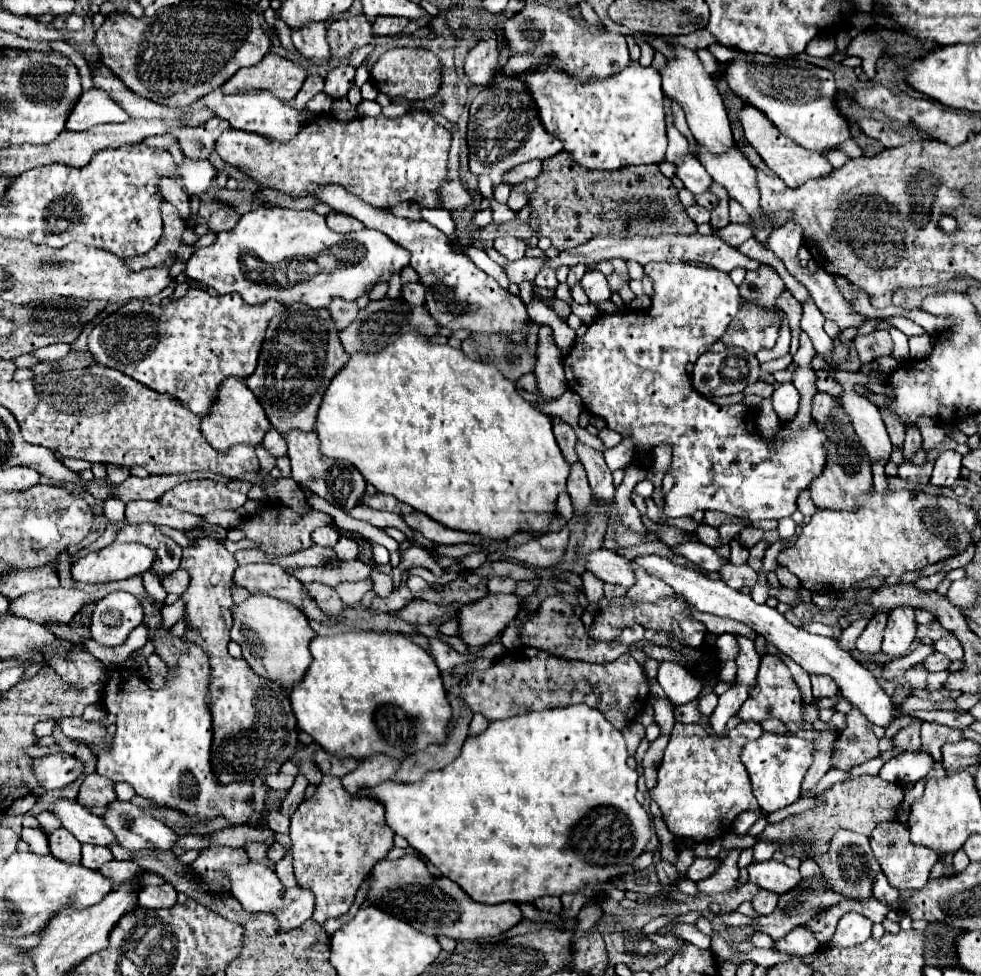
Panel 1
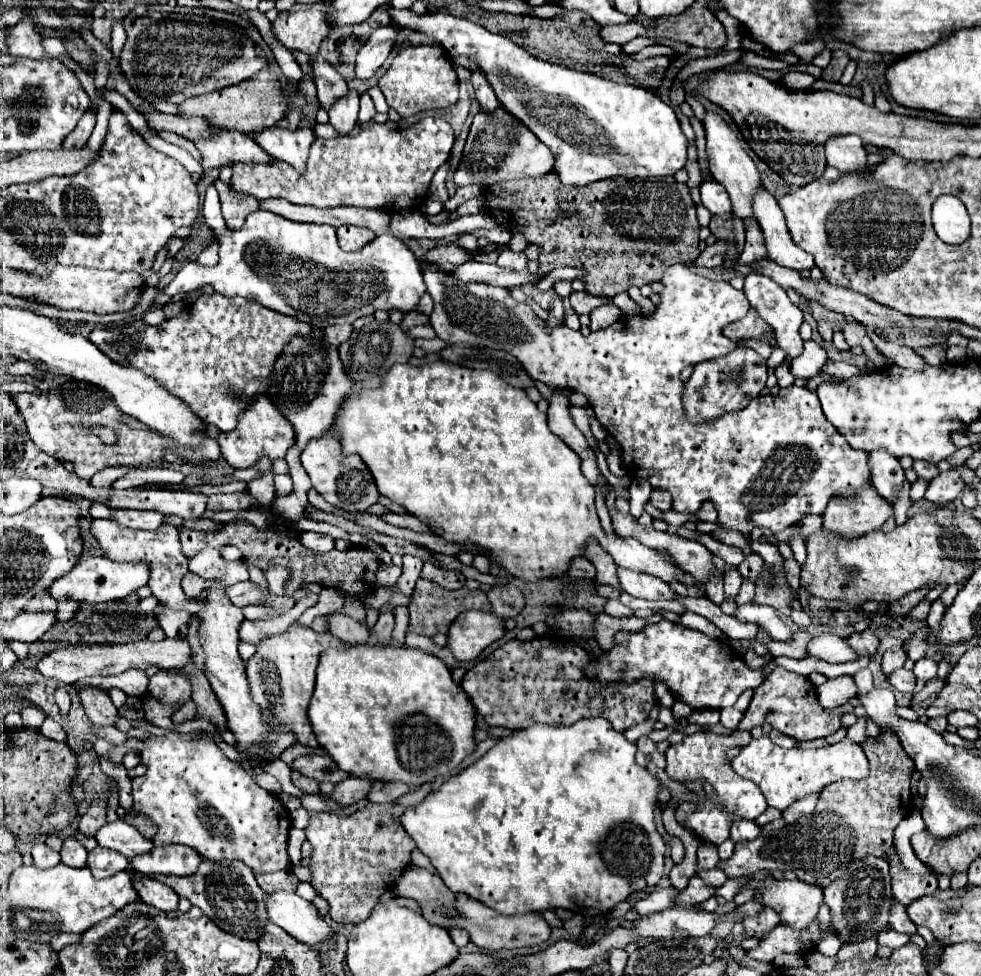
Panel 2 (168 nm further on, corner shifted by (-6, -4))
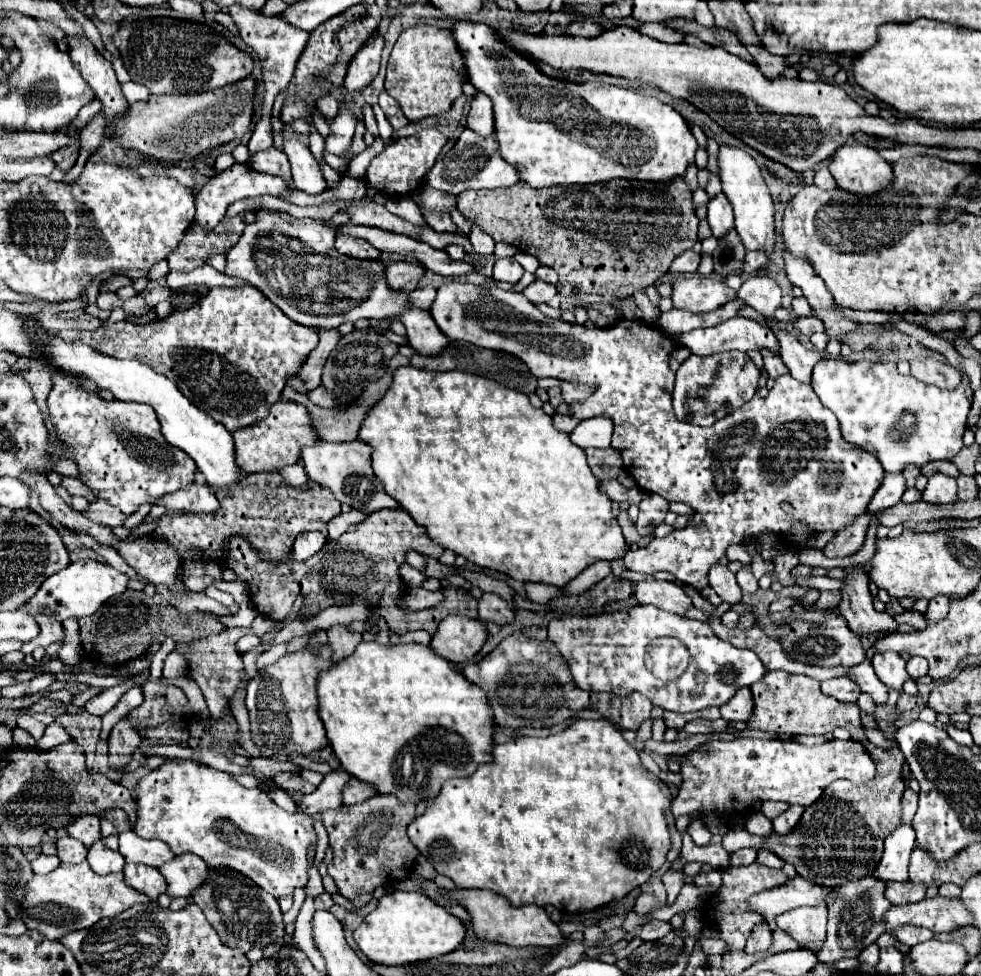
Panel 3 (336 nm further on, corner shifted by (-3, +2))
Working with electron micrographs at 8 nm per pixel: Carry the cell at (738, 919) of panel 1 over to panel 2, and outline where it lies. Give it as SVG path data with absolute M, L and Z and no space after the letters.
M656 888L650 896L646 896L644 900L638 900L634 904L634 910L644 916L644 914L654 914L654 912L660 912L660 910L666 910L670 906L676 906L672 904L674 898L678 896L678 890L676 888Z

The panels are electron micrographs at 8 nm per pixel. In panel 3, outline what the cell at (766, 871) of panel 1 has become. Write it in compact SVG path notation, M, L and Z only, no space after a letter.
M821 904L801 906L789 912L783 912L775 918L777 926L791 934L801 948L813 950L817 944L825 942L825 924L827 908Z

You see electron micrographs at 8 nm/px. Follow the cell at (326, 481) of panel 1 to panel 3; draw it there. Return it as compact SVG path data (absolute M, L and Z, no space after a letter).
M361 440L339 444L317 442L301 450L301 460L307 476L313 482L319 482L321 486L329 488L335 494L335 498L339 498L341 504L347 504L351 508L365 508L369 512L381 508L399 508L399 504L383 490L383 484L375 478L371 468L371 452L373 452L371 446L363 444Z

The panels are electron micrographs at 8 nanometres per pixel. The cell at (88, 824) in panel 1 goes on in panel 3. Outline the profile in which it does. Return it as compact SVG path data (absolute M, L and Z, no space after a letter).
M133 830L119 834L119 852L125 856L127 862L147 864L155 868L175 856L165 842L141 838Z

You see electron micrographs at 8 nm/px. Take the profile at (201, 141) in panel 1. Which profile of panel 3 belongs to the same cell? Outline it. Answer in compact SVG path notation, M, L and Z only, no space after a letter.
M269 148L269 150L261 150L257 154L251 154L249 162L255 170L263 170L263 172L269 172L269 174L279 174L279 176L291 180L291 170L289 170L287 156L277 148Z

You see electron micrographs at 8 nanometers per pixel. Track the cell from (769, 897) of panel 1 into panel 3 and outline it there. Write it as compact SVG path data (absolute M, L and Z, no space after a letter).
M761 924L761 926L755 926L755 930L751 932L749 940L747 940L747 946L745 946L745 952L753 954L753 952L761 952L761 950L767 950L771 946L771 930L769 930L769 924Z

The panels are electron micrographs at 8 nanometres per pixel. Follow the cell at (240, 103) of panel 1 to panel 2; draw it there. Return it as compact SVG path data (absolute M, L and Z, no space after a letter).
M270 126L262 132L252 134L252 138L274 158L288 162L294 166L294 170L304 172L306 170L306 160L308 160L308 150L310 144L314 142L314 134L308 128L290 132L282 130L278 126Z

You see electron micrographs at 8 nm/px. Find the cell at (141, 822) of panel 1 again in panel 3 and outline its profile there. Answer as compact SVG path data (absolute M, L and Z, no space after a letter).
M181 854L157 868L167 880L167 894L171 898L189 898L207 878L207 864L195 854Z

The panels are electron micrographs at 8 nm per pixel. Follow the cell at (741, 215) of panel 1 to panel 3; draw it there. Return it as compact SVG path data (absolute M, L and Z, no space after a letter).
M749 250L747 254L745 254L745 266L743 266L743 270L747 272L747 274L753 274L755 270L759 270L759 268L763 268L765 264L767 264L767 252L763 252L763 250Z

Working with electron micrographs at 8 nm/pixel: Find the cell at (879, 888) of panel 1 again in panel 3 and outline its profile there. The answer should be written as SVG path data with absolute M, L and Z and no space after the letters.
M905 924L905 926L895 928L895 930L893 930L893 936L895 936L899 942L907 944L907 946L915 946L915 944L919 944L919 942L925 942L925 940L935 938L935 934L933 934L931 930L919 928L919 926L913 926L913 924Z

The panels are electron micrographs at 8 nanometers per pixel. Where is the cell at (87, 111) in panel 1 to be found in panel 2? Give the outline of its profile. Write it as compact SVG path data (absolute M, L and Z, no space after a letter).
M84 112L84 116L80 118L80 122L78 122L78 126L76 126L76 130L64 140L64 148L82 148L82 146L86 146L86 140L90 138L90 134L92 134L92 130L94 130L94 124L96 124L96 114L92 114L92 112Z

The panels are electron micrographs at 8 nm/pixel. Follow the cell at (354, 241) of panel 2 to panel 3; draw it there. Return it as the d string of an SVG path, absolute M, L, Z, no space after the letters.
M337 234L335 246L337 246L337 250L341 254L353 256L353 258L381 258L381 252L377 248L373 248L363 238L355 238L355 236L347 236L347 234Z

